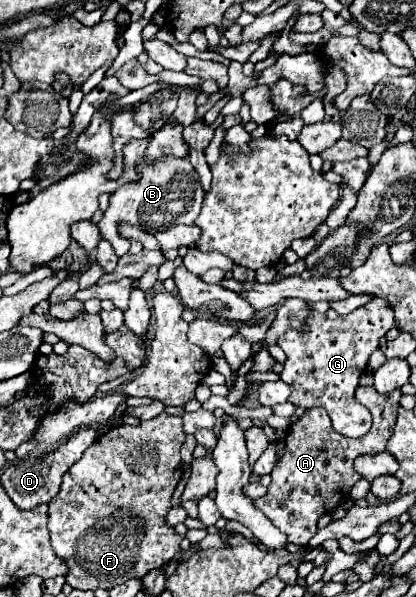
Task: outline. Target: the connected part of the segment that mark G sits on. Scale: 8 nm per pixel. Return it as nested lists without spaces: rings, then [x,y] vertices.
[[[372,299],[348,315],[338,315],[332,309],[328,313],[310,313],[302,329],[288,329],[276,341],[286,353],[280,379],[292,387],[288,401],[304,409],[324,407],[332,419],[334,431],[346,437],[364,437],[372,425],[372,415],[354,399],[354,391],[358,389],[368,357],[378,349],[380,337],[384,337],[394,325],[392,309],[380,299]]]

